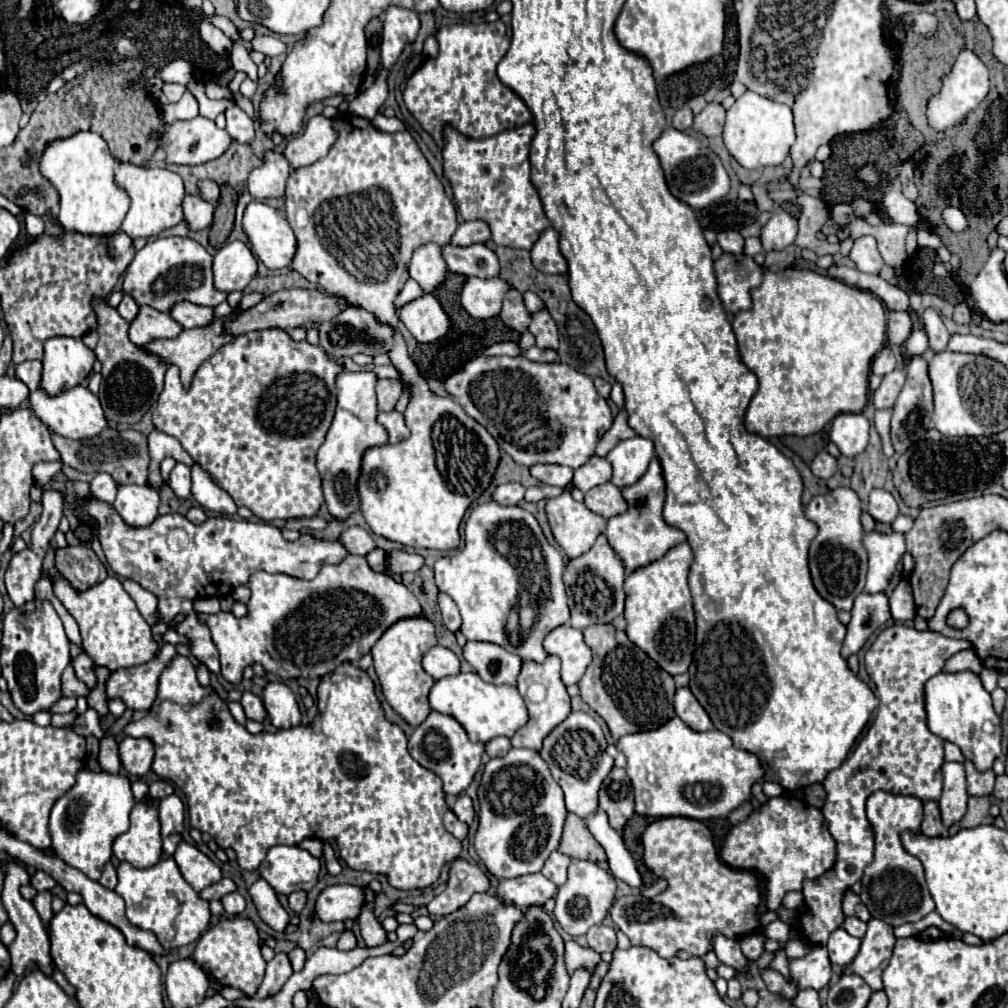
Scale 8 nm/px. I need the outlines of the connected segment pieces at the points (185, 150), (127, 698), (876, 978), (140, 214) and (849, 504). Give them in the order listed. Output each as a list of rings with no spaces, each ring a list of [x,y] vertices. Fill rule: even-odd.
[[[203,116],[167,126],[163,138],[169,140],[167,162],[171,164],[205,164],[225,154],[233,142],[225,130]]]
[[[167,642],[153,662],[111,672],[105,682],[107,700],[123,700],[129,710],[147,712],[157,698],[157,678],[175,654],[177,646]]]
[[[873,918],[869,922],[869,930],[867,930],[865,938],[861,940],[859,954],[845,968],[845,972],[859,974],[873,990],[883,990],[881,974],[883,974],[885,966],[889,964],[895,940],[897,938],[893,934],[893,926],[889,926],[883,920]]]
[[[117,164],[115,172],[115,182],[125,188],[131,196],[131,208],[121,224],[121,230],[131,236],[133,240],[137,238],[151,238],[159,236],[161,232],[181,224],[183,218],[183,208],[181,202],[185,198],[185,186],[179,174],[167,170],[167,168],[149,168],[149,166],[135,166],[135,164]]]
[[[835,488],[827,494],[815,496],[807,504],[805,516],[819,528],[819,534],[809,548],[809,570],[813,586],[837,610],[851,610],[853,598],[857,598],[857,590],[863,590],[865,586],[867,572],[867,550],[863,546],[863,526],[859,522],[861,500],[851,488]]]

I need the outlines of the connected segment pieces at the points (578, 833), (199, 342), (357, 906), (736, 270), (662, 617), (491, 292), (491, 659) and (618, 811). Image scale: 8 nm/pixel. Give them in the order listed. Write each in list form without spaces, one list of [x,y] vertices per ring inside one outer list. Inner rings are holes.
[[[567,814],[559,850],[575,860],[591,860],[591,862],[607,860],[603,846],[591,836],[591,832],[585,826],[585,820],[575,814]]]
[[[215,318],[209,324],[209,330],[205,328],[183,330],[177,338],[157,340],[145,348],[157,350],[161,358],[169,358],[169,364],[177,364],[181,368],[181,380],[185,382],[185,386],[189,386],[201,362],[213,356],[225,342],[233,340],[229,338],[229,334],[221,334],[221,326],[217,326],[217,322],[221,322],[221,318]]]
[[[339,884],[325,888],[317,898],[317,916],[323,922],[355,920],[367,902],[367,894],[359,886]]]
[[[723,254],[715,262],[715,276],[725,312],[737,314],[741,310],[749,310],[749,292],[761,284],[763,268],[751,256],[739,254],[733,258],[731,254]]]
[[[689,544],[671,548],[661,560],[637,568],[625,578],[625,620],[629,640],[647,652],[671,676],[689,670],[695,646],[695,614],[687,586],[693,552]]]
[[[467,278],[461,290],[461,306],[467,310],[471,318],[487,320],[499,314],[501,300],[509,284],[501,278],[481,280],[481,278]]]
[[[467,642],[467,646],[463,648],[463,656],[485,682],[511,686],[517,684],[521,658],[509,654],[505,648],[485,642]]]
[[[613,768],[599,790],[599,808],[607,812],[611,826],[623,832],[625,822],[633,816],[633,786],[623,768]]]

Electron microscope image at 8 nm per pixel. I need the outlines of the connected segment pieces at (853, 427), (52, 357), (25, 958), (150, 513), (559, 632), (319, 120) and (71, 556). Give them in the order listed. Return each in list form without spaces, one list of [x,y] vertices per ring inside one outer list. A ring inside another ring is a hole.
[[[839,414],[831,424],[831,440],[843,456],[861,454],[869,442],[869,426],[863,414]]]
[[[49,338],[45,342],[41,388],[59,394],[69,386],[81,384],[95,364],[95,354],[81,338]]]
[[[1,862],[3,870],[5,870],[5,886],[3,886],[3,906],[9,914],[9,920],[13,922],[15,930],[17,930],[17,938],[15,942],[9,946],[9,952],[11,952],[11,970],[15,976],[23,976],[31,970],[41,970],[43,974],[51,976],[53,974],[53,960],[49,956],[49,936],[45,932],[45,926],[43,926],[43,920],[41,916],[37,914],[37,910],[33,908],[33,904],[29,900],[25,900],[19,892],[19,886],[23,884],[29,884],[29,874],[25,872],[25,868],[17,862]]]
[[[137,484],[121,486],[117,490],[113,508],[129,526],[135,528],[149,526],[157,518],[159,492],[153,490],[151,486],[137,486]]]
[[[567,624],[549,632],[543,642],[543,648],[547,654],[559,656],[561,680],[565,686],[577,684],[591,662],[591,650],[583,642],[583,632]]]
[[[315,116],[307,122],[303,134],[297,134],[285,144],[283,156],[289,160],[291,168],[309,166],[329,152],[335,138],[337,134],[333,134],[333,118]]]
[[[69,546],[69,548],[57,550],[55,558],[63,578],[69,580],[69,584],[77,592],[91,588],[103,578],[105,568],[99,562],[97,554],[87,546]]]

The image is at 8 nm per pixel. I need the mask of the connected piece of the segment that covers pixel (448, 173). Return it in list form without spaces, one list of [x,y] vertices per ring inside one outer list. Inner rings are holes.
[[[533,124],[479,140],[467,138],[451,126],[443,128],[443,176],[451,184],[453,200],[463,220],[483,220],[491,228],[491,240],[509,248],[531,250],[539,234],[549,228],[539,194],[529,178],[529,146],[533,134]]]

